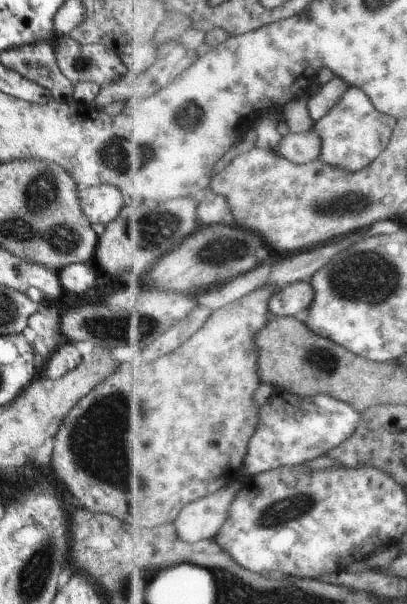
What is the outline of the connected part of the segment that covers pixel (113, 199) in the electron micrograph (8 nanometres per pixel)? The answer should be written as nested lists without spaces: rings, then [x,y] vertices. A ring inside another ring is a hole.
[[[108,184],[97,185],[79,190],[79,206],[88,221],[106,225],[108,221],[116,219],[120,210],[128,203],[122,197],[120,189]]]

